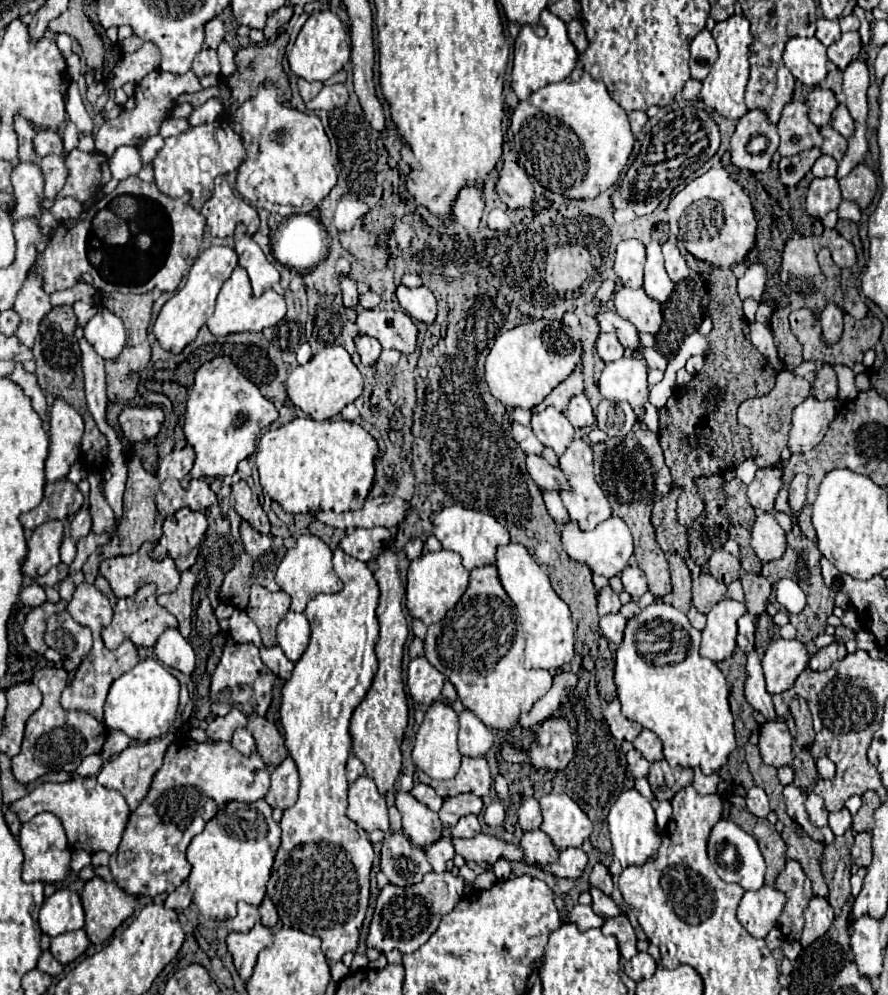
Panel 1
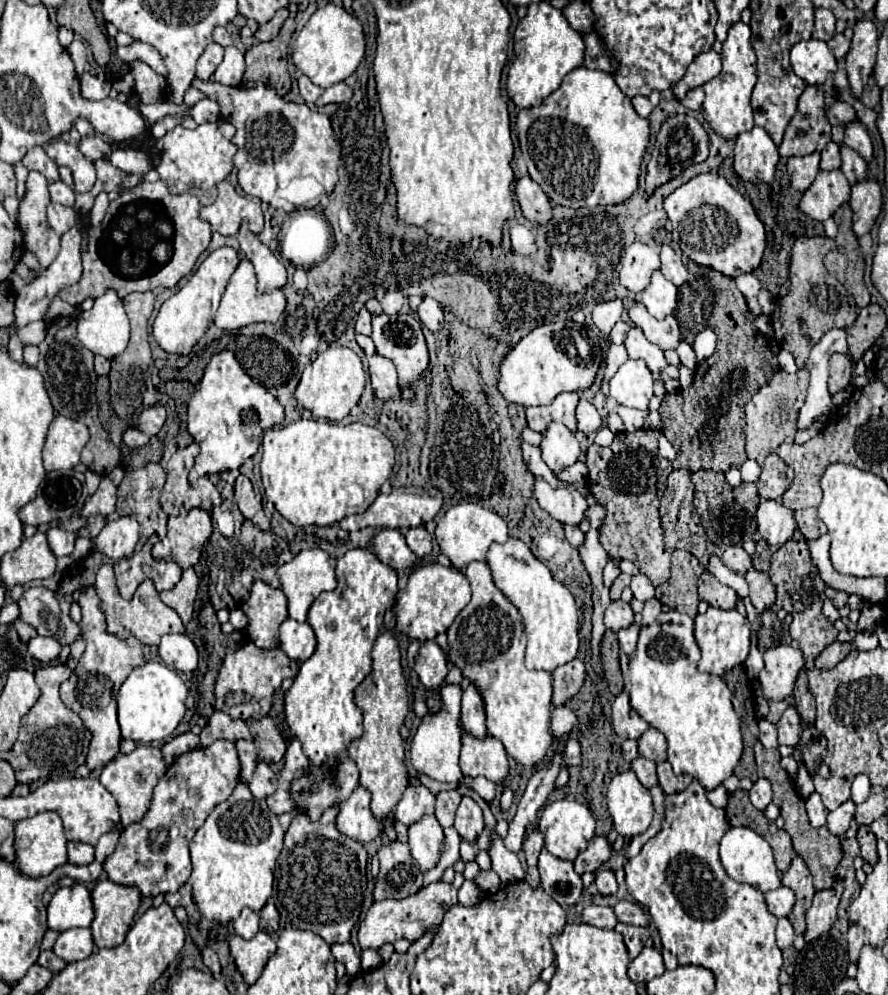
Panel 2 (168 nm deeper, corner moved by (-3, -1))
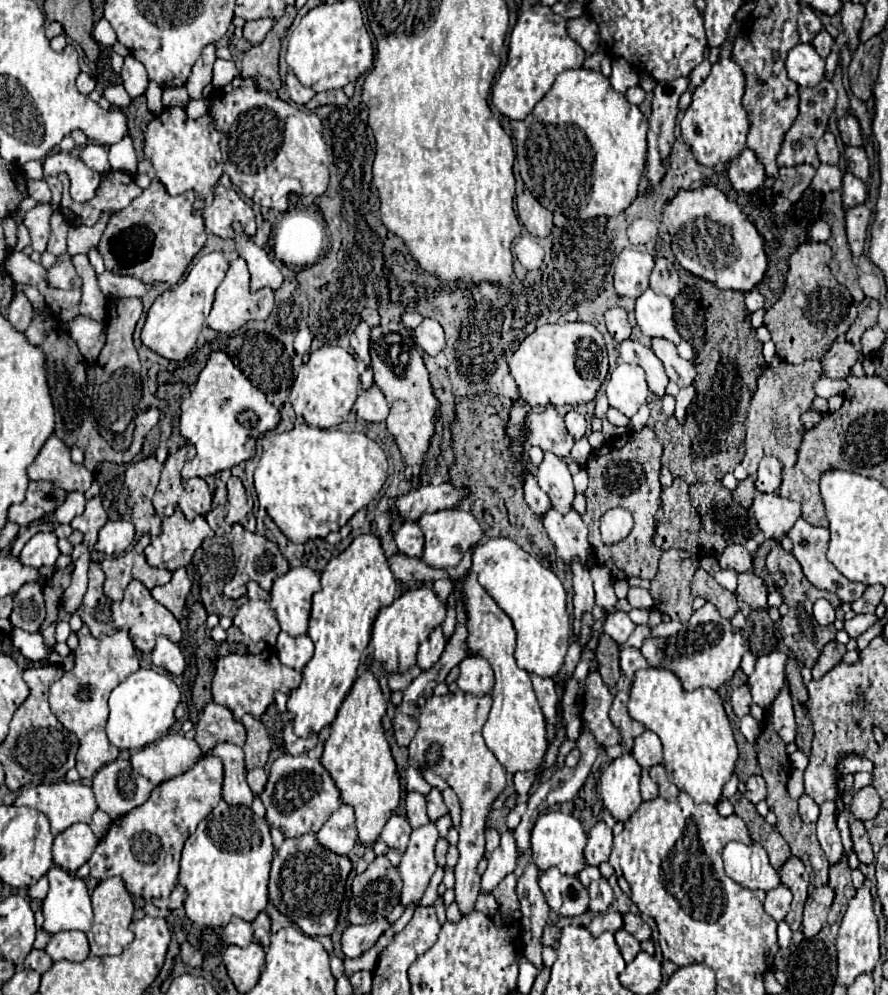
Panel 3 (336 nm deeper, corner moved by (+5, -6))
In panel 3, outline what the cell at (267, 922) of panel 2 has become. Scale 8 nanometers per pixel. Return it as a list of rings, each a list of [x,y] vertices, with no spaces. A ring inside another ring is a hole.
[[[260,912],[256,916],[256,920],[252,922],[252,928],[254,928],[254,940],[258,944],[262,944],[264,948],[268,948],[270,944],[270,918],[266,912]]]

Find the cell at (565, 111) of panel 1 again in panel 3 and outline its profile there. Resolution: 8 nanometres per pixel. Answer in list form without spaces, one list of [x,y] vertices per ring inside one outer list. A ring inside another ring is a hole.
[[[586,68],[564,70],[534,110],[524,120],[512,120],[510,128],[520,176],[532,196],[550,212],[574,220],[616,216],[638,196],[638,182],[646,162],[648,120],[624,94],[614,92],[600,72]]]

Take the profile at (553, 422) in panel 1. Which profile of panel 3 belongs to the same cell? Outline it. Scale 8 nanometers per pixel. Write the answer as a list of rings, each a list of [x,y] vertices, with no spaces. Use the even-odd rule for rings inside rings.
[[[544,452],[544,460],[538,466],[536,480],[540,488],[550,496],[552,506],[566,514],[572,508],[574,500],[574,486],[572,486],[572,474],[568,470],[568,464],[554,456],[554,452]]]

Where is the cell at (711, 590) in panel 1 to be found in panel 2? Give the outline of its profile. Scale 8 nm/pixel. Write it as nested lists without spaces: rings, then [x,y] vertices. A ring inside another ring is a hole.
[[[704,571],[698,579],[698,593],[700,593],[700,599],[708,601],[712,607],[718,607],[718,609],[734,609],[740,599],[732,587],[722,585],[708,571]]]

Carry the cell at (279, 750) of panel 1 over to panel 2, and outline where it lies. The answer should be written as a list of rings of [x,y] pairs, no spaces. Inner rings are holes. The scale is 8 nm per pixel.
[[[262,717],[262,719],[248,719],[246,723],[252,731],[254,745],[258,749],[258,759],[264,763],[280,763],[286,753],[286,743],[274,721],[270,717]]]

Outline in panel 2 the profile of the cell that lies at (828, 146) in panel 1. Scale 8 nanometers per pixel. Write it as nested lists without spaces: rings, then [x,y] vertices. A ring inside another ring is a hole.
[[[842,145],[842,173],[850,181],[850,185],[866,179],[866,161],[850,147]]]

